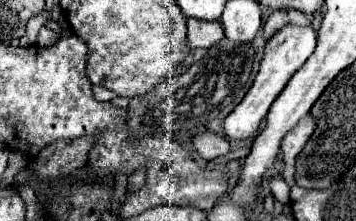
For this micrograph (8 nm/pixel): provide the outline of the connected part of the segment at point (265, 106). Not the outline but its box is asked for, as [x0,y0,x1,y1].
[224,25,316,139]

